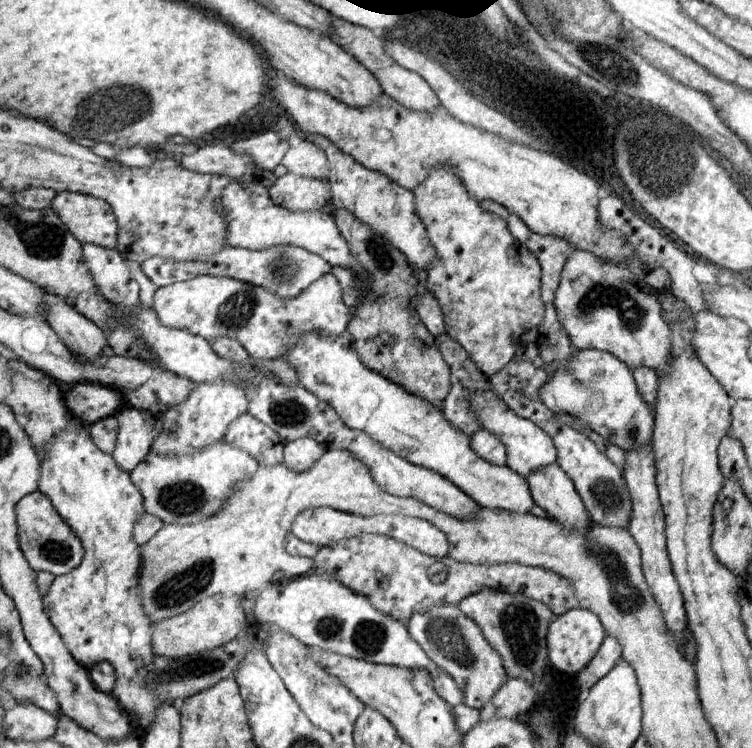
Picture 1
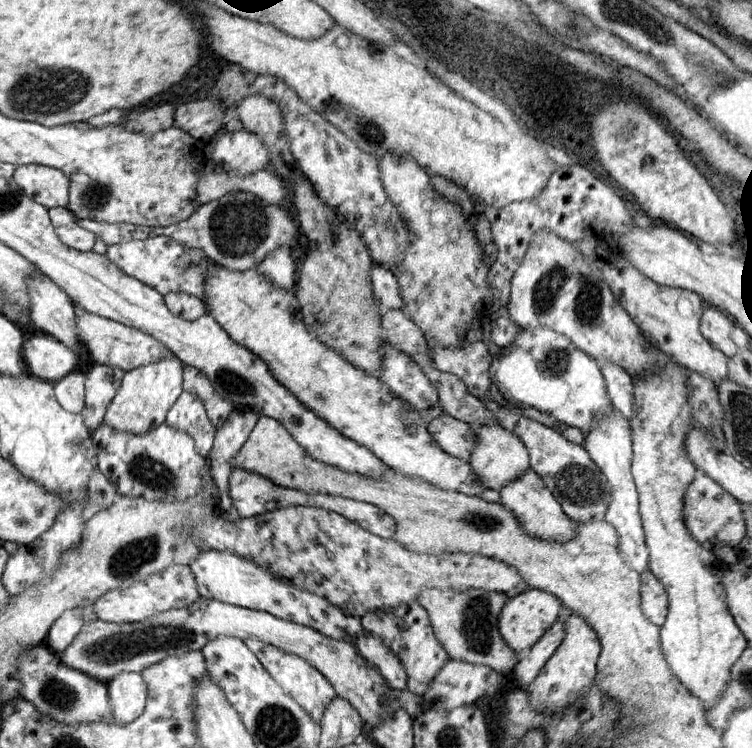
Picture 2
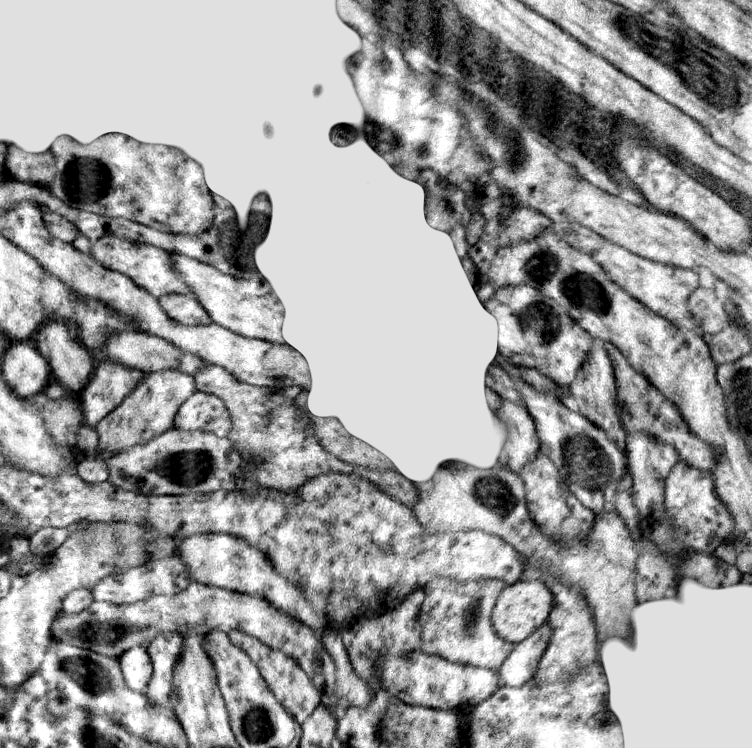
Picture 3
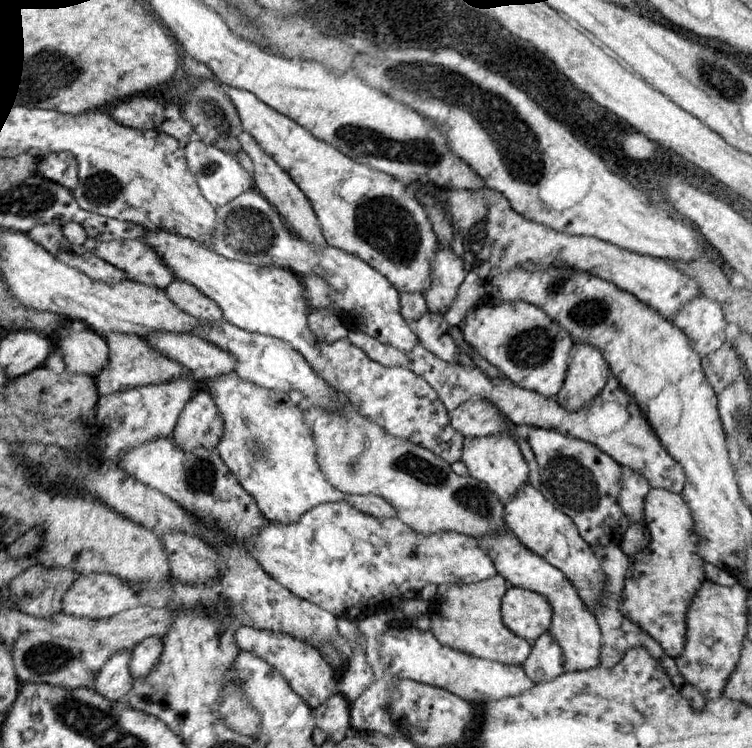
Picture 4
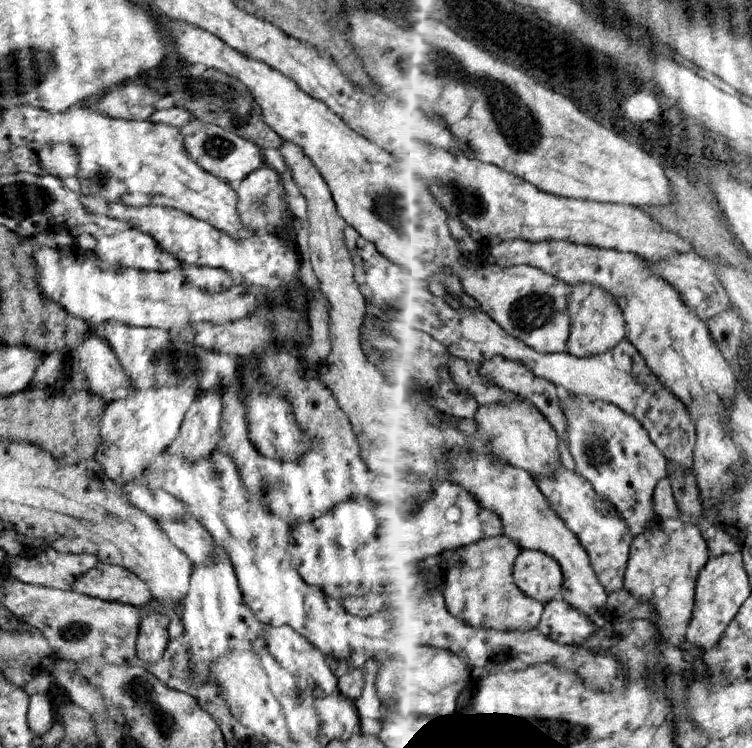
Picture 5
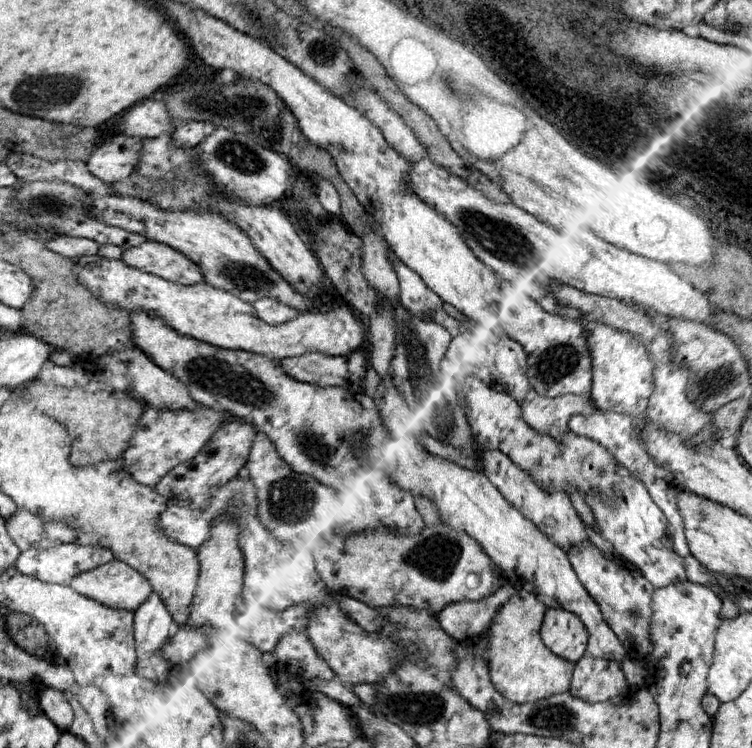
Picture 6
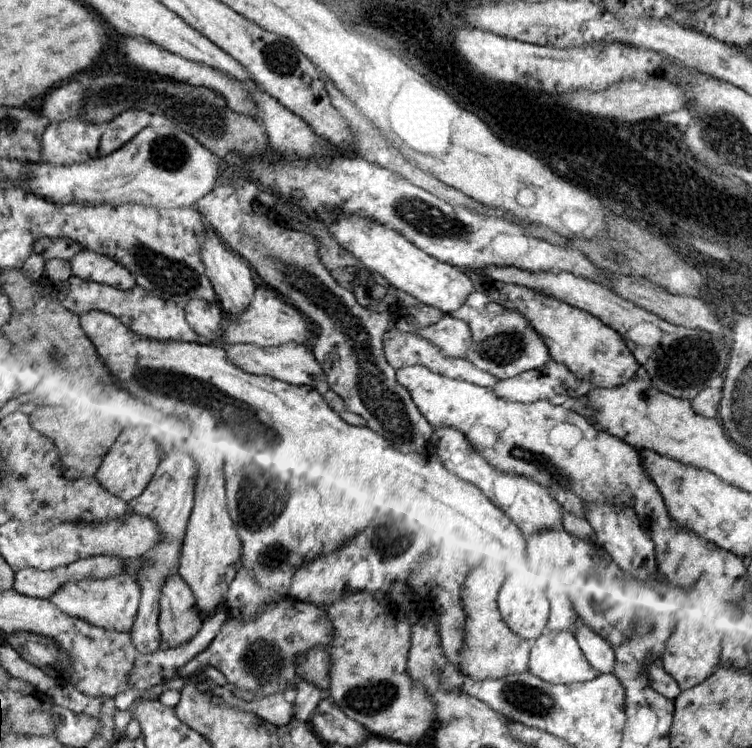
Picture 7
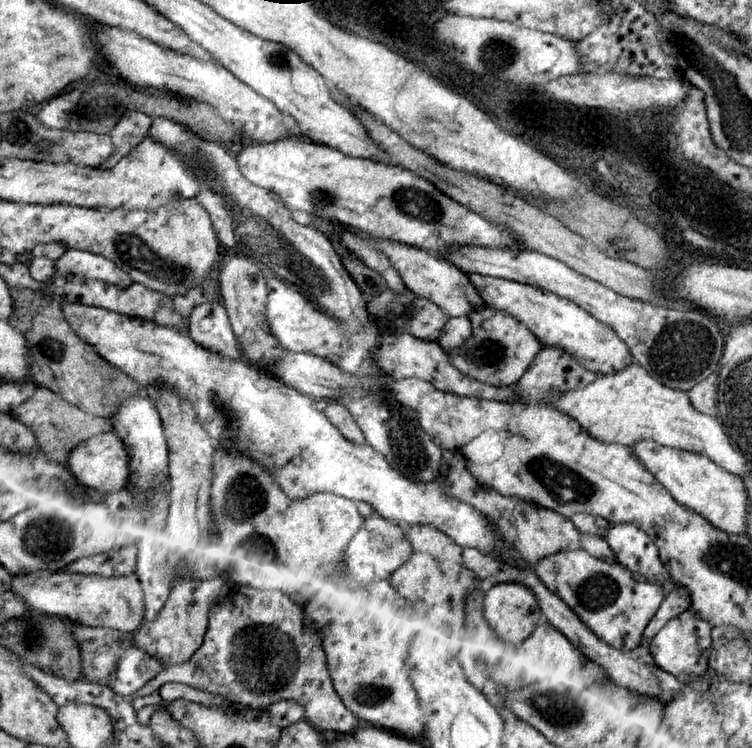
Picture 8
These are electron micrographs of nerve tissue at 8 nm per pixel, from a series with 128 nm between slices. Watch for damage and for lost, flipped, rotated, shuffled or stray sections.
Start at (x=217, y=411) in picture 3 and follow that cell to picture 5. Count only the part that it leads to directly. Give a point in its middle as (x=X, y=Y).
(x=201, y=429)

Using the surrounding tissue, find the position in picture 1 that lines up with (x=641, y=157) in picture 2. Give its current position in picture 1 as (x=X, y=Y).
(x=684, y=198)

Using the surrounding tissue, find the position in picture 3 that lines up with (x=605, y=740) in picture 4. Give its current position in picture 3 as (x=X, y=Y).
(x=594, y=731)

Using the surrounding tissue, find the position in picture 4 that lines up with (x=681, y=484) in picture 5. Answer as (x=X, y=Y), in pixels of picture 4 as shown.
(x=669, y=521)

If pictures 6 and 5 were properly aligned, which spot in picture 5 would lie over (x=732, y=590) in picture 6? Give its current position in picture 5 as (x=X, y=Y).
(x=722, y=538)

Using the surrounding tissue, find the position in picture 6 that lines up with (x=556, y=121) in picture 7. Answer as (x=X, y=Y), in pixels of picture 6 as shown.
(x=639, y=145)

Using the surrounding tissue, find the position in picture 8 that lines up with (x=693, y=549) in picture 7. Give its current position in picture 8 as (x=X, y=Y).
(x=702, y=545)

